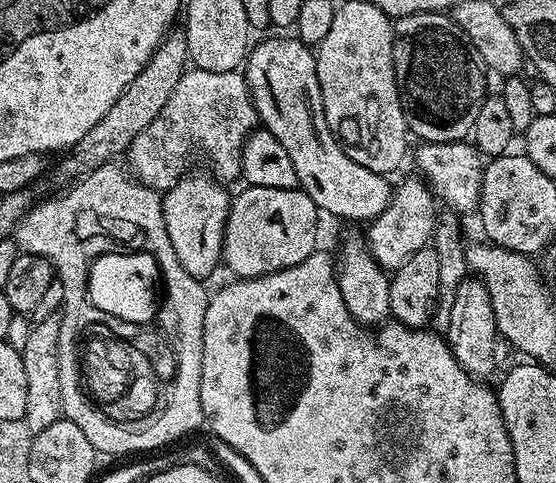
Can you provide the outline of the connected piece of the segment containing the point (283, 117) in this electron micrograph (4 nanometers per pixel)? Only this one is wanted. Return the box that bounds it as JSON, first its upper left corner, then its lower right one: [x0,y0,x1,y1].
[243,34,393,222]

